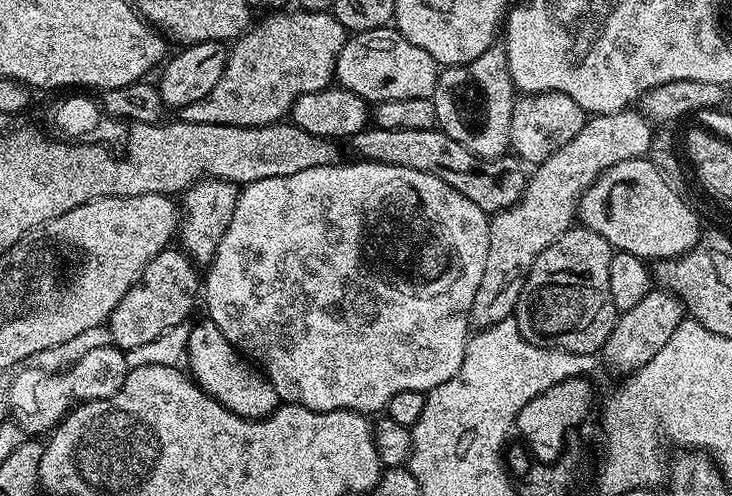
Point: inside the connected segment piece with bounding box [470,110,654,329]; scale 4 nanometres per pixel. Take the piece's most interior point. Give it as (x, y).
(549, 206)

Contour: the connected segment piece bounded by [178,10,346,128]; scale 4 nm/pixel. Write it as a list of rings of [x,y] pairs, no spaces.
[[[276,10],[265,20],[257,19],[248,31],[229,47],[226,70],[222,78],[198,102],[179,109],[179,119],[195,124],[221,124],[222,126],[242,126],[243,128],[264,128],[267,124],[281,123],[291,113],[294,102],[302,94],[314,94],[329,87],[336,75],[338,54],[346,39],[342,22],[331,12],[302,12],[299,10]]]

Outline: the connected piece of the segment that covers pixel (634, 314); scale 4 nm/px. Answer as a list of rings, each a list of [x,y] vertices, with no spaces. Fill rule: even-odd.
[[[654,290],[634,306],[634,310],[619,313],[616,325],[608,341],[604,343],[602,356],[608,359],[612,368],[617,368],[620,374],[637,372],[662,346],[666,346],[670,334],[678,330],[678,326],[686,318],[686,309],[682,301],[667,290]]]

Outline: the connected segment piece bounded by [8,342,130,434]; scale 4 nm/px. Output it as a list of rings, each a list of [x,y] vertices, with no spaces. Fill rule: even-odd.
[[[104,342],[84,352],[65,372],[44,371],[35,366],[21,374],[8,385],[8,407],[10,416],[28,434],[51,433],[52,429],[76,407],[89,400],[110,398],[122,390],[130,369],[121,349]],[[49,374],[49,376],[47,376]]]

